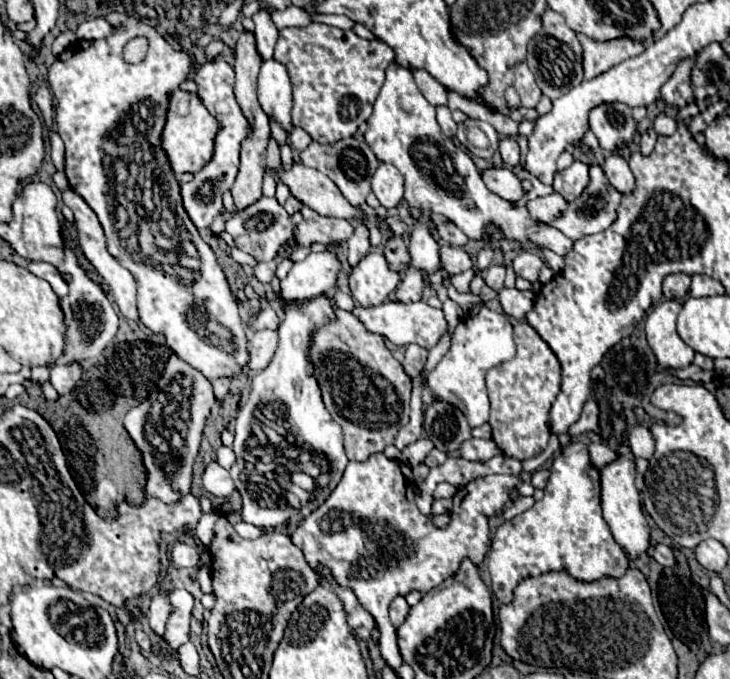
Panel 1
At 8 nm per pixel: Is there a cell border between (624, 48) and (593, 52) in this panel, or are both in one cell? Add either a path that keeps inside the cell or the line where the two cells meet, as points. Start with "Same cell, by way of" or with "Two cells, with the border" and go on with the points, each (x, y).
Same cell, by way of (608, 52)

